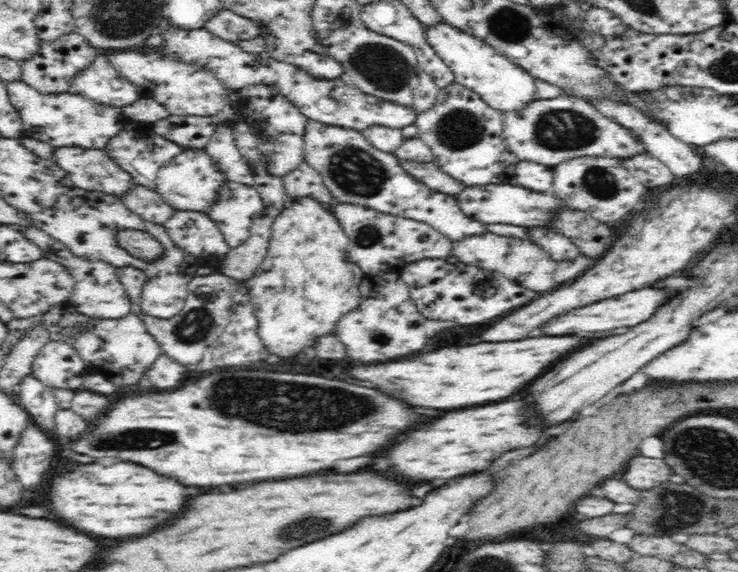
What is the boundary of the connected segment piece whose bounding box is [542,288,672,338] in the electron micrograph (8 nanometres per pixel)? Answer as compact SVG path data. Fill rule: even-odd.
M656 288L628 292L626 296L602 300L602 302L590 304L586 308L576 308L574 312L566 314L566 316L558 316L558 320L552 320L550 324L546 324L546 328L542 328L542 334L544 336L576 334L576 336L592 338L594 332L608 332L608 330L616 330L616 328L624 328L624 326L636 326L636 324L648 320L656 312L656 306L664 304L670 296L672 296L672 292L664 292L664 290L656 290Z

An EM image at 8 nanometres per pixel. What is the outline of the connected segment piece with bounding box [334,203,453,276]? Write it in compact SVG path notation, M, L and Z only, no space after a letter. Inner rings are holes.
M339 203L334 208L334 214L350 238L350 260L356 262L362 272L366 272L366 276L386 272L394 266L404 266L422 258L446 258L452 250L453 242L438 234L432 226L416 220L406 220L348 203Z

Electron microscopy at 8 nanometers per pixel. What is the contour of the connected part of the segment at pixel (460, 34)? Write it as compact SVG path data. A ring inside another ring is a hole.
M446 22L428 25L425 29L428 44L454 72L454 82L472 92L477 92L490 108L502 112L517 111L527 107L530 101L538 99L534 84L536 78L496 52L482 39L450 26Z

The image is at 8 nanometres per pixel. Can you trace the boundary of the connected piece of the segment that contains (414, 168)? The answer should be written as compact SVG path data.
M400 160L402 169L406 170L416 180L420 180L424 185L430 189L444 193L446 195L456 196L458 192L462 194L462 190L466 185L448 177L438 166L432 162L419 163L408 160Z

